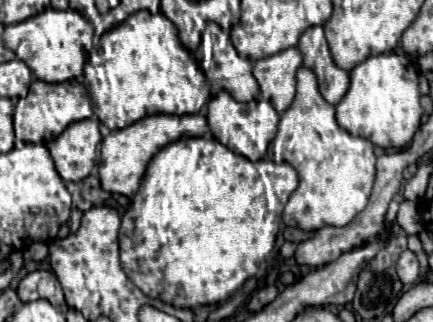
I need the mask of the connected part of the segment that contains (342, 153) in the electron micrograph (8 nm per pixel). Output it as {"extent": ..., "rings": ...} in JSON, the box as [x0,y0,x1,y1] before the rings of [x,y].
{"extent":[268,68,376,230],"rings":[[[310,68],[296,72],[296,98],[292,106],[280,114],[275,138],[268,148],[268,156],[276,163],[288,162],[300,176],[300,186],[292,192],[284,212],[294,212],[294,218],[282,214],[284,224],[300,230],[318,230],[322,226],[346,226],[358,212],[364,210],[376,176],[374,144],[366,138],[348,134],[334,118],[334,106],[318,92],[316,76]]]}

